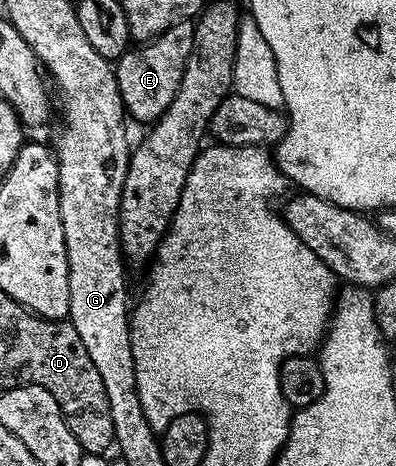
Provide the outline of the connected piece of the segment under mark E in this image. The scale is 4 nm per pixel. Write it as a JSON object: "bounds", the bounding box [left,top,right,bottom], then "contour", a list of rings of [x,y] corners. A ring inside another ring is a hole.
{"bounds":[115,19,196,122],"contour":[[[190,19],[183,20],[167,32],[139,46],[136,52],[126,51],[117,60],[115,77],[119,80],[123,107],[132,117],[135,115],[139,120],[154,122],[171,105],[195,51],[195,30],[196,25]]]}

